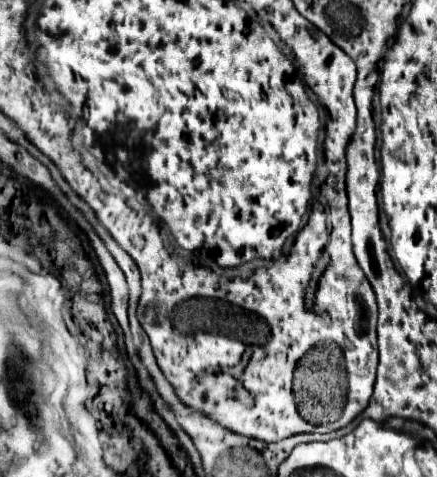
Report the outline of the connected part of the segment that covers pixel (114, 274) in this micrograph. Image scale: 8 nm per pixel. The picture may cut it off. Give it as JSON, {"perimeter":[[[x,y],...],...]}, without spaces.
{"perimeter":[[[89,240],[91,248],[97,256],[99,266],[103,268],[105,276],[107,276],[107,284],[109,284],[109,300],[111,302],[127,302],[127,282],[123,272],[119,270],[119,266],[115,264],[115,260],[111,258],[111,254],[107,252],[107,248],[103,246],[101,240]]]}

